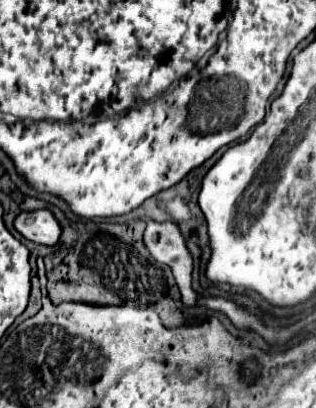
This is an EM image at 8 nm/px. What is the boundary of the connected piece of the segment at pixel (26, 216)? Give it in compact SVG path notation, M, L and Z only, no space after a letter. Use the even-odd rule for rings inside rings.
M48 209L22 211L16 217L14 225L26 239L42 245L56 245L62 233L58 219Z

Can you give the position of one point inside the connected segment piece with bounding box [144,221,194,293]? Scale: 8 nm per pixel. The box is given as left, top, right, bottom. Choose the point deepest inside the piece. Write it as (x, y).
(165, 241)

